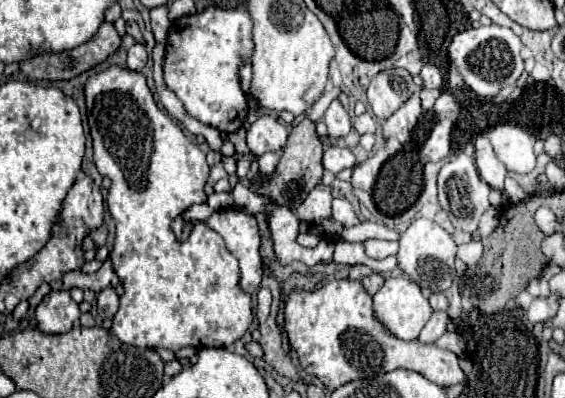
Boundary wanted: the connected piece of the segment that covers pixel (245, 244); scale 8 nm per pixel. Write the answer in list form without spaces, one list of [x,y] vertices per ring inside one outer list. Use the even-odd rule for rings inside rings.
[[[240,209],[214,211],[206,223],[226,243],[228,251],[240,261],[240,287],[246,293],[256,293],[262,281],[260,259],[260,231],[254,215]]]

